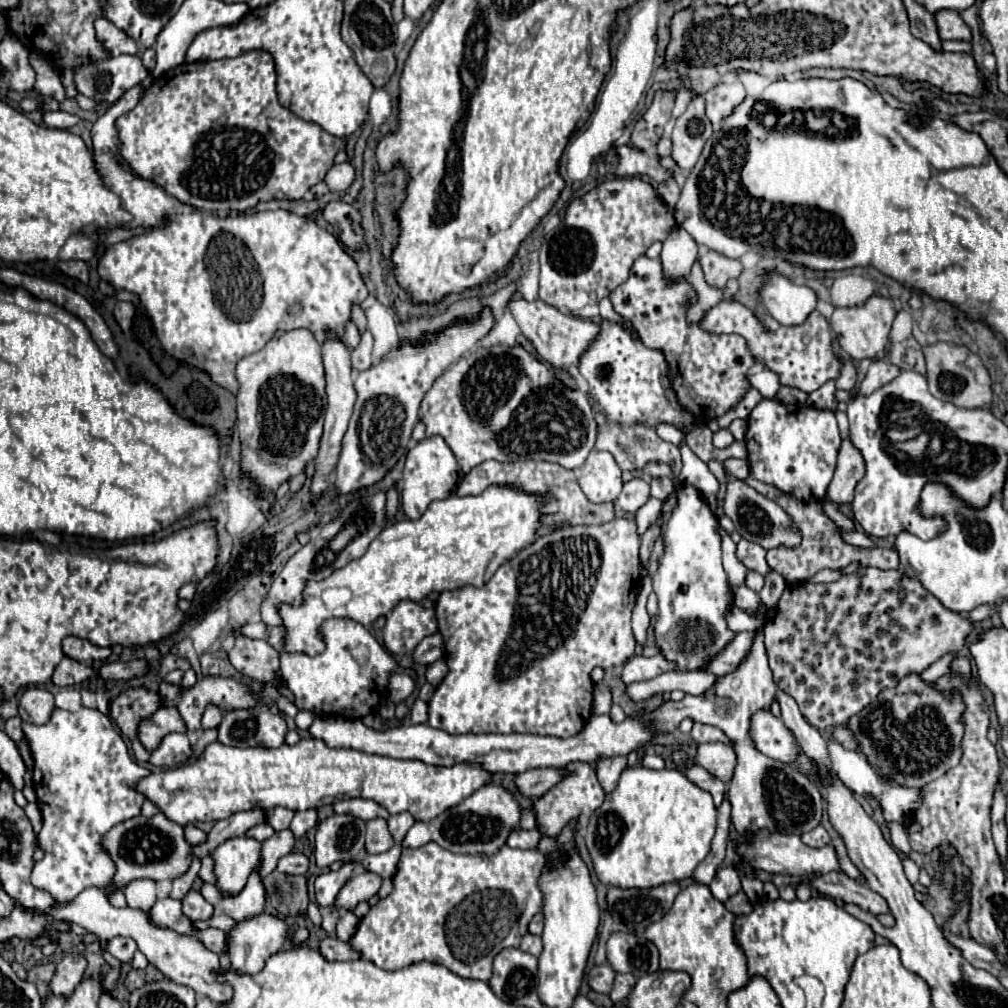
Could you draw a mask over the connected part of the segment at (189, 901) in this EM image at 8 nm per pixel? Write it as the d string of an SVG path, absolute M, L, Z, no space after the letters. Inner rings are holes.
M189 891L183 897L183 913L191 919L191 921L207 921L213 915L213 905L209 901L203 899L201 893L197 891Z

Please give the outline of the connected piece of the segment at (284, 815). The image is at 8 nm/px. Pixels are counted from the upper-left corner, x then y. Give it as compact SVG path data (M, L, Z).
M271 809L267 813L267 819L269 819L269 825L275 829L275 831L281 831L281 829L287 829L291 819L293 819L293 811L291 809Z

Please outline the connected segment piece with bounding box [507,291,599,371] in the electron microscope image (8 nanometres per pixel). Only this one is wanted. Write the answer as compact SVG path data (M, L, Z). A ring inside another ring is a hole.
M519 291L513 293L507 309L511 311L515 321L519 323L523 335L533 343L537 355L543 361L547 361L553 367L563 369L563 371L567 371L569 365L579 365L579 357L583 355L583 351L589 347L589 343L599 333L599 327L595 323L585 321L585 319L577 319L577 317L567 315L567 313L561 313L559 309L545 305L545 301L541 301L541 299L527 301Z

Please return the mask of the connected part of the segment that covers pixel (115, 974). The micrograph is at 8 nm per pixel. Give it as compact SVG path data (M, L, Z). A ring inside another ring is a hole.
M101 941L101 951L103 951L105 961L111 966L109 973L103 979L102 985L106 991L112 991L122 977L121 962L107 951L107 941Z

